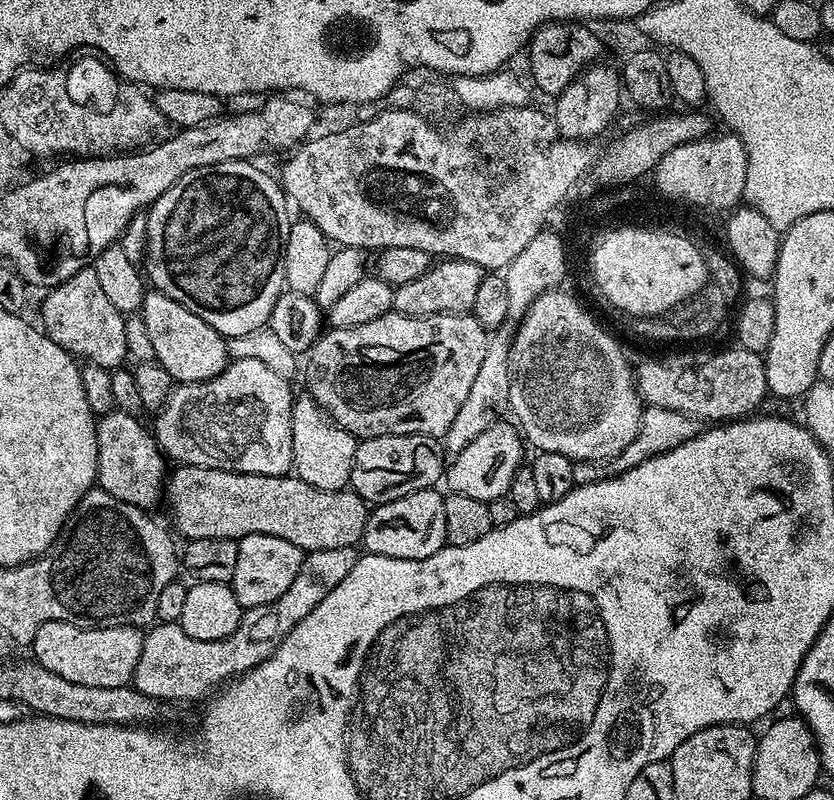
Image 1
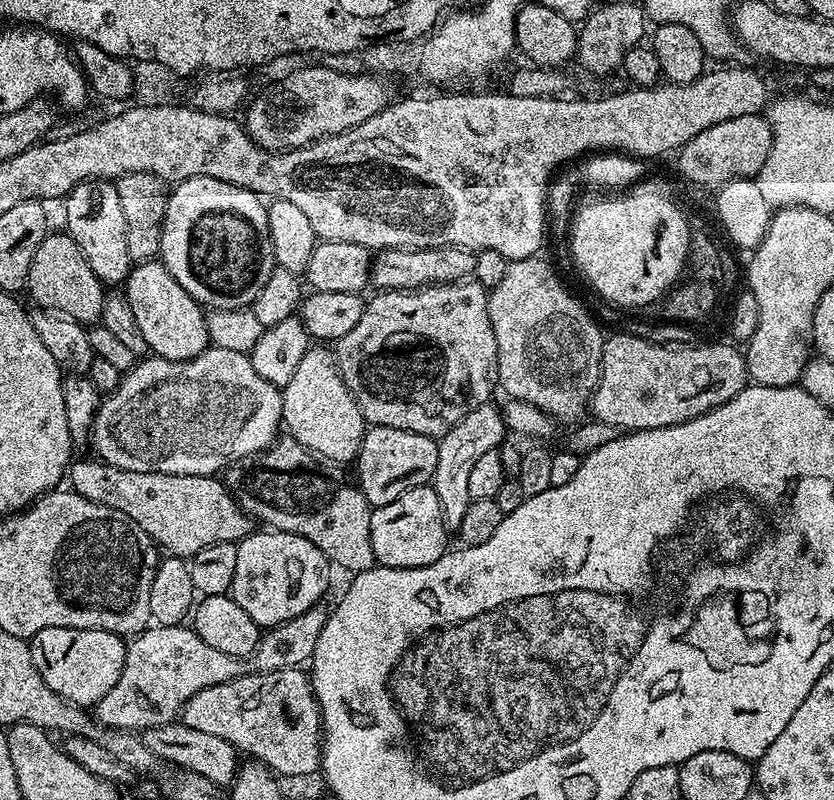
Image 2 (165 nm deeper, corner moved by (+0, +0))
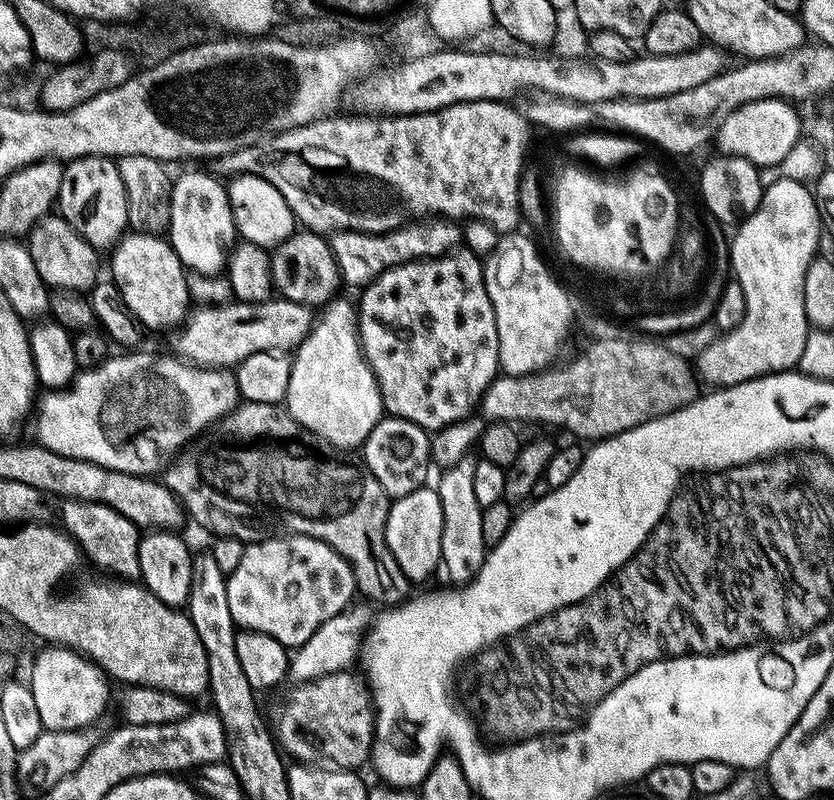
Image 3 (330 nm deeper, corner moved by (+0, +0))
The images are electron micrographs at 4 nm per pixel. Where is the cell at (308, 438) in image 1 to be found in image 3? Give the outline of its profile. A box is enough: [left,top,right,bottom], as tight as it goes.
[286,298,386,450]

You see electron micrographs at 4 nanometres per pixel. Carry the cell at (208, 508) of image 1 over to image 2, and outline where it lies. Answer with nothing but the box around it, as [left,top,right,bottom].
[66,458,254,558]

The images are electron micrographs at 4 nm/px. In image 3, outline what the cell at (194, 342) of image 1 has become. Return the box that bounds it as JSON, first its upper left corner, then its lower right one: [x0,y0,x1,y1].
[110,231,190,330]

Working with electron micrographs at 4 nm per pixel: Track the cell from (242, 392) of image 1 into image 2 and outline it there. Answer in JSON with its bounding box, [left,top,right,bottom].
[91,347,284,476]

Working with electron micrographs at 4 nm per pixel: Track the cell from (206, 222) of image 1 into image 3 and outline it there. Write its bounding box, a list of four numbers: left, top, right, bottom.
[166,172,238,276]

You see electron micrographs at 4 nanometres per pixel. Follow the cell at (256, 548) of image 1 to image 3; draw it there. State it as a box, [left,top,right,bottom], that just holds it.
[227,536,357,650]

